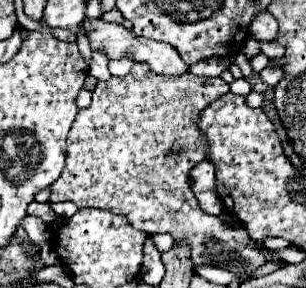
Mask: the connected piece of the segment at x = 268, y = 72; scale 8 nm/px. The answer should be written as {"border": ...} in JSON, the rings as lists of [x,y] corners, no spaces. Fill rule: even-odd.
{"border":[[[265,67],[259,75],[261,75],[261,81],[267,83],[269,87],[275,87],[275,83],[281,81],[281,77],[283,77],[281,71],[279,69],[273,69],[273,67]]]}

